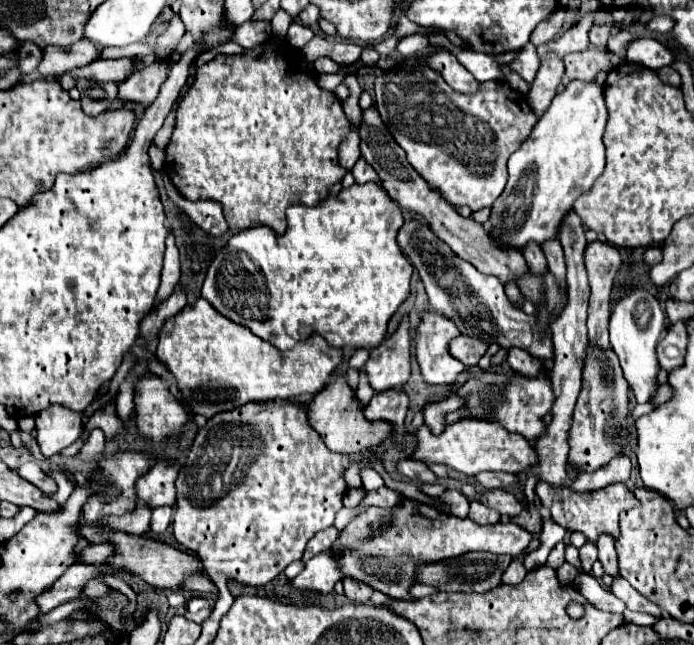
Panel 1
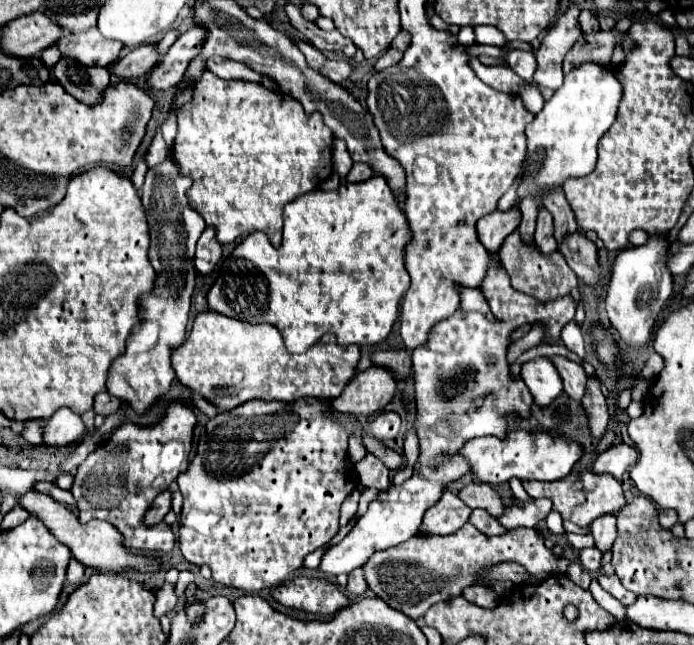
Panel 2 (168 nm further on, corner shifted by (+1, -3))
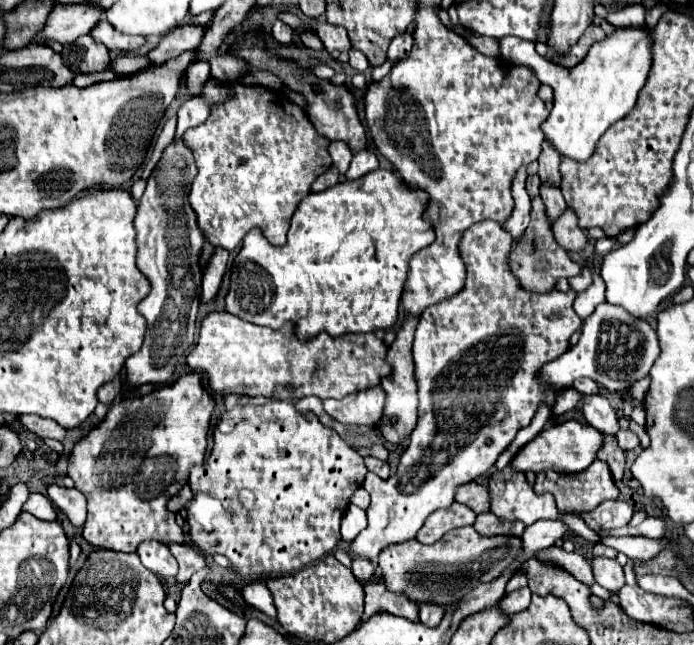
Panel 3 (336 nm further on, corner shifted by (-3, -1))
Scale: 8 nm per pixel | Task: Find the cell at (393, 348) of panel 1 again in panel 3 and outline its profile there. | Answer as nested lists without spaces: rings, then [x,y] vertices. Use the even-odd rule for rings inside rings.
[[[373,386],[369,390],[355,392],[343,400],[323,400],[325,412],[343,424],[365,424],[371,426],[383,418],[385,390]]]

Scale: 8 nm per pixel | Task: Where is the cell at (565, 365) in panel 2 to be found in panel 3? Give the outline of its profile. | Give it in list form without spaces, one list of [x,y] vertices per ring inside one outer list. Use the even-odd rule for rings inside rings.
[[[581,394],[581,402],[583,406],[583,414],[587,418],[587,422],[607,434],[617,434],[619,426],[617,426],[617,414],[611,408],[609,400],[601,394]]]

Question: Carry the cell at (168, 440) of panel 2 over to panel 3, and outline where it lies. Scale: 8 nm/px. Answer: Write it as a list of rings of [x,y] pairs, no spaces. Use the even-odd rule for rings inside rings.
[[[185,374],[171,386],[163,386],[157,392],[137,400],[133,398],[129,412],[137,414],[127,414],[125,410],[125,416],[119,416],[121,408],[115,404],[107,412],[105,420],[75,444],[69,460],[69,478],[87,498],[89,514],[83,526],[83,538],[87,542],[115,552],[135,552],[137,546],[145,540],[157,540],[161,544],[183,544],[183,530],[177,526],[175,514],[167,510],[167,500],[181,490],[181,484],[187,482],[191,466],[203,464],[213,408],[215,402],[203,390],[199,374]]]

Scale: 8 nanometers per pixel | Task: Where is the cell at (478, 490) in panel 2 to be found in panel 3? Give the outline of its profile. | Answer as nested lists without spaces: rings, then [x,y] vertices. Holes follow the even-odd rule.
[[[469,482],[459,486],[455,500],[469,506],[473,512],[481,514],[481,512],[489,512],[491,510],[491,496],[487,486],[479,484],[479,482]]]

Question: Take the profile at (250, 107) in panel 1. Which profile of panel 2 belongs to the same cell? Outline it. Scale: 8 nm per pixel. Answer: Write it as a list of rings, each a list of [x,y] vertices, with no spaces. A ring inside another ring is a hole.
[[[203,72],[203,76],[197,80],[197,86],[193,90],[193,98],[183,104],[179,108],[179,114],[177,114],[177,138],[175,138],[175,146],[173,146],[173,158],[175,162],[179,164],[181,168],[181,174],[185,176],[191,176],[193,178],[193,186],[189,188],[187,192],[187,198],[189,198],[189,204],[193,210],[197,210],[203,220],[207,222],[207,226],[211,226],[215,230],[215,236],[219,240],[219,244],[231,244],[231,242],[237,242],[241,240],[243,236],[251,234],[251,232],[265,232],[271,240],[271,244],[275,248],[279,248],[281,244],[281,232],[283,232],[283,206],[295,198],[299,198],[301,194],[307,194],[311,192],[319,180],[327,180],[333,172],[333,164],[331,164],[331,144],[333,144],[333,132],[327,130],[327,126],[323,124],[319,112],[307,116],[303,106],[299,106],[299,102],[295,102],[291,96],[283,96],[279,92],[273,92],[273,90],[267,90],[263,84],[255,84],[255,82],[245,82],[245,80],[221,80],[217,76],[213,76],[211,72]]]

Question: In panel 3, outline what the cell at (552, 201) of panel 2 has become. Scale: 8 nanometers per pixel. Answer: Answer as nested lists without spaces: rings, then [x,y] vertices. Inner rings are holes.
[[[547,142],[543,144],[543,154],[539,156],[537,162],[539,162],[541,182],[561,186],[561,172],[559,172],[561,158],[559,158],[559,154],[555,154],[555,150],[551,150],[551,146],[547,146]]]

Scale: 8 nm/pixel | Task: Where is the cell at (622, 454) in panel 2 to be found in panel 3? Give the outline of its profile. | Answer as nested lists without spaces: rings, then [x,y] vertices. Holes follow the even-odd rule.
[[[619,430],[617,440],[619,440],[619,448],[623,452],[631,452],[631,450],[635,450],[639,446],[639,438],[631,430]]]

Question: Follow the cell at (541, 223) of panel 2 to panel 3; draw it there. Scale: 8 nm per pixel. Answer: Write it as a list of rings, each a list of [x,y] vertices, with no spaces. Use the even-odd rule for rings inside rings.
[[[541,184],[541,198],[543,198],[543,204],[547,208],[547,220],[553,224],[565,212],[565,208],[567,208],[567,204],[563,200],[563,194],[555,186]]]

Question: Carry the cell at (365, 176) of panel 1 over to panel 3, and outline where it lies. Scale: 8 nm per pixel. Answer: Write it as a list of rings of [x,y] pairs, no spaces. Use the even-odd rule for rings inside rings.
[[[363,150],[363,152],[359,152],[359,154],[353,156],[351,166],[349,166],[349,170],[347,170],[345,176],[349,180],[357,180],[357,178],[361,178],[361,176],[365,176],[365,174],[377,170],[377,168],[379,168],[377,156],[373,152],[369,152],[369,150]]]

